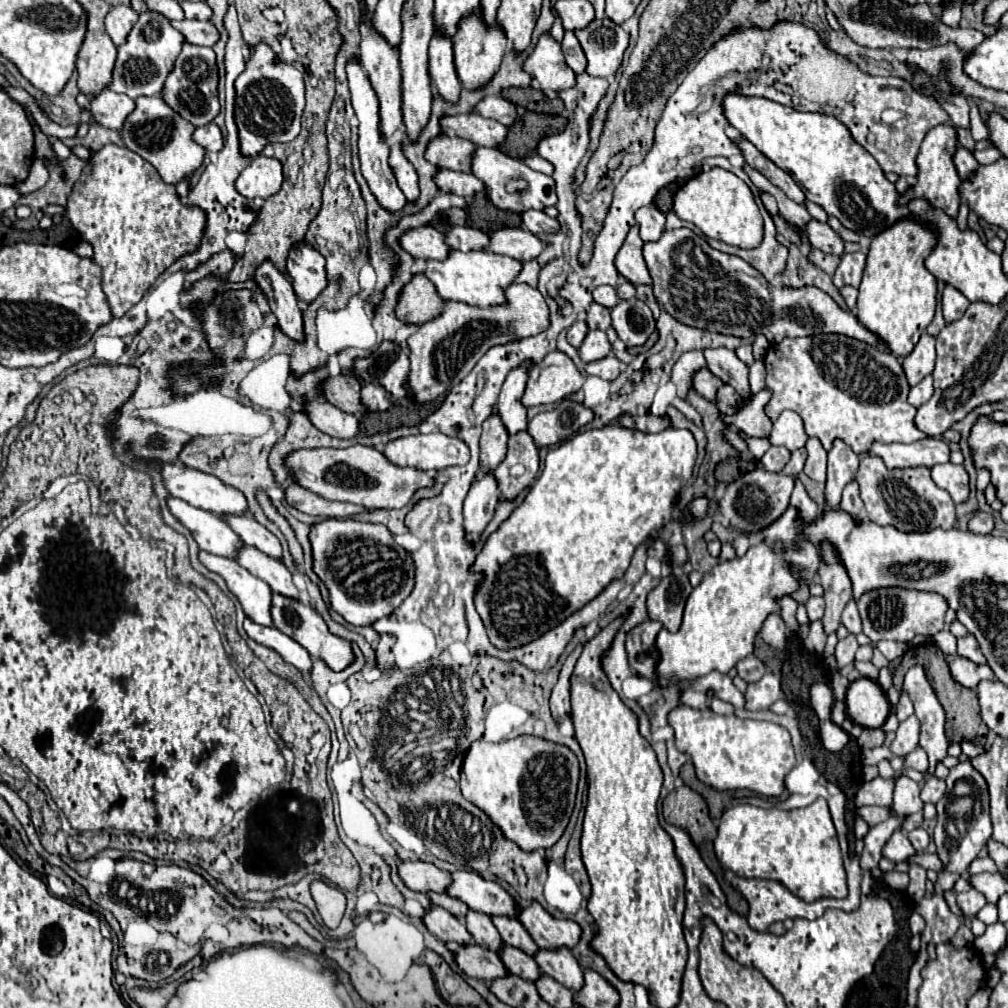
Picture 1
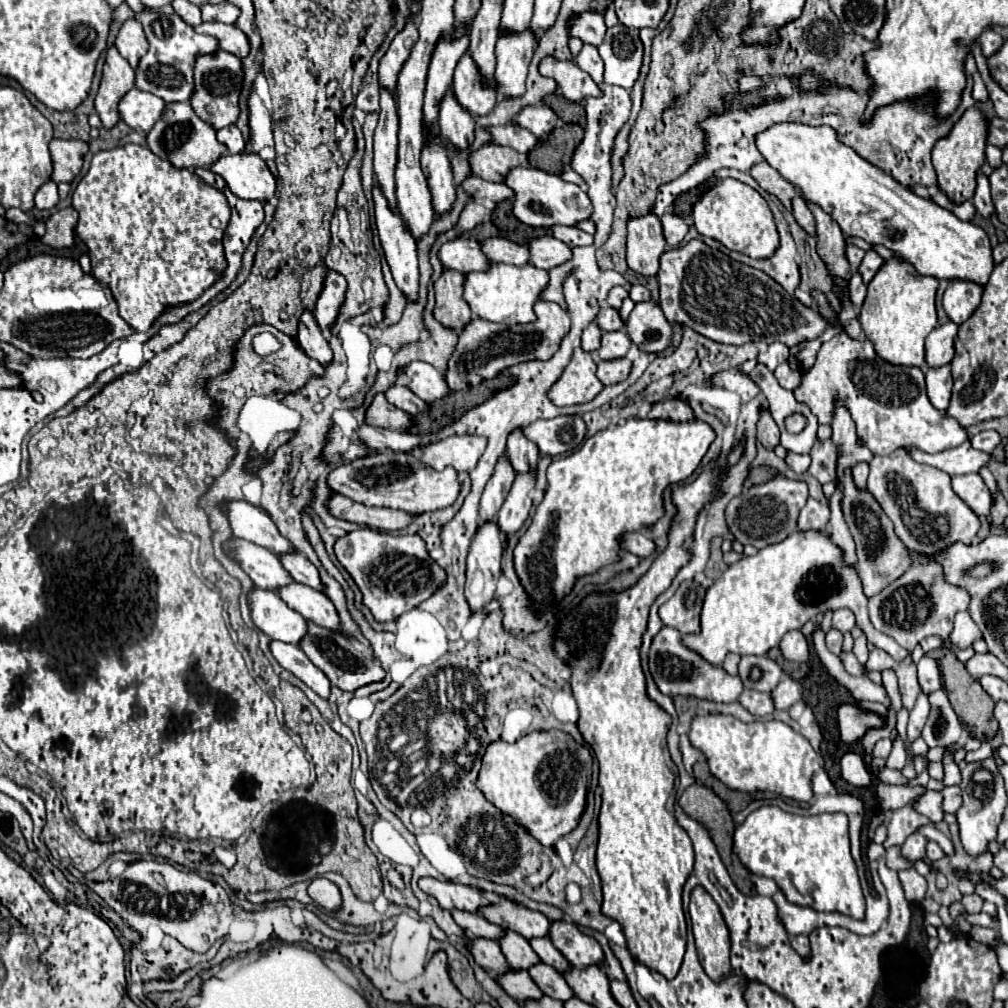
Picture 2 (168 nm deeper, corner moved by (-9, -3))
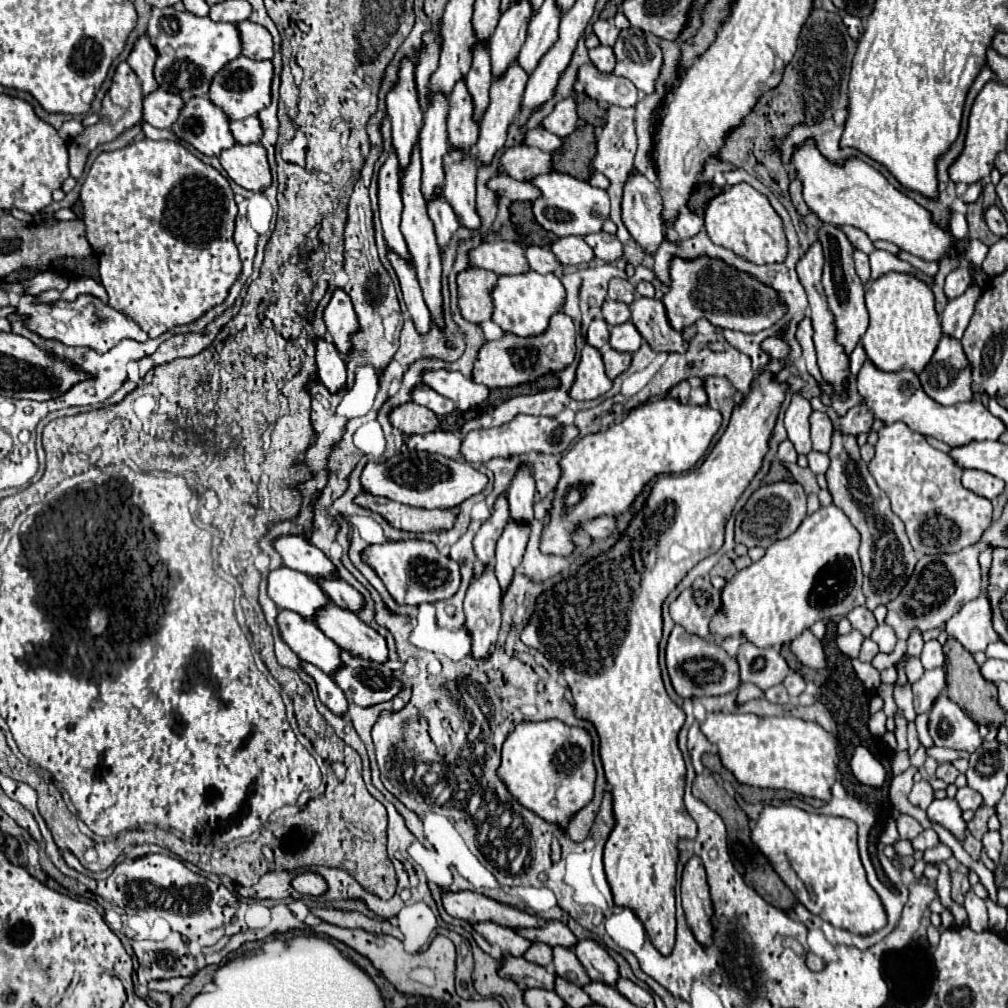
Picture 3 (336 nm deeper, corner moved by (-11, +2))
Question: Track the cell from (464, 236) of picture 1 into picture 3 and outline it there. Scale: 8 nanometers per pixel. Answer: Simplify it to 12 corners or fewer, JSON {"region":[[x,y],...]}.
{"region":[[526,248],[532,270],[554,274],[560,268],[554,252]]}

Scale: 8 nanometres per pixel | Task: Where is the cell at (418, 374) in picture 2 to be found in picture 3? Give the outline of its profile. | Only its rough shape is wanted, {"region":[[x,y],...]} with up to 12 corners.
{"region":[[460,372],[424,374],[424,382],[462,412],[482,404],[488,386]]}

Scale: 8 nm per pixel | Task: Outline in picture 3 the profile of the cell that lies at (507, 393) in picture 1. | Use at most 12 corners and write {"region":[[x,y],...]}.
{"region":[[520,466],[508,490],[510,520],[532,524],[534,476]]}

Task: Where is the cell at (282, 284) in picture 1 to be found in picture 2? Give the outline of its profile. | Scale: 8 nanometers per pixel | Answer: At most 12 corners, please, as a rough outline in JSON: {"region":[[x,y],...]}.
{"region":[[312,311],[298,319],[296,339],[320,365],[332,361]]}

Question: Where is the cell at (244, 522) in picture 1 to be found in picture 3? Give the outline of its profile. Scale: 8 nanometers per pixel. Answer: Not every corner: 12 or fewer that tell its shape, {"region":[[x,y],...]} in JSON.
{"region":[[344,580],[320,582],[336,606],[358,614],[362,594]]}

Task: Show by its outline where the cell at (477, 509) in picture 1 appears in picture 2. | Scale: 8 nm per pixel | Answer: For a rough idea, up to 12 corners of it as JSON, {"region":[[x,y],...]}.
{"region":[[496,521],[476,529],[468,551],[466,599],[494,599],[502,539]]}

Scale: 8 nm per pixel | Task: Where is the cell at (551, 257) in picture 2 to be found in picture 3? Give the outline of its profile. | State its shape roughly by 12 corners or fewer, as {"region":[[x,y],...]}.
{"region":[[582,236],[560,238],[552,244],[556,258],[568,264],[586,264],[594,250]]}

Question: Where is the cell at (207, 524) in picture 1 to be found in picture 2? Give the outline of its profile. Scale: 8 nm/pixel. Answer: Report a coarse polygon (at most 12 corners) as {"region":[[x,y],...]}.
{"region":[[230,537],[222,549],[262,589],[292,581],[272,551]]}

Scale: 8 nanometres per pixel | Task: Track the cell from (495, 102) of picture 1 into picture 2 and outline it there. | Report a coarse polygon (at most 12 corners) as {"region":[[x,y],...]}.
{"region":[[546,105],[520,109],[512,123],[540,139],[554,129],[558,115]]}

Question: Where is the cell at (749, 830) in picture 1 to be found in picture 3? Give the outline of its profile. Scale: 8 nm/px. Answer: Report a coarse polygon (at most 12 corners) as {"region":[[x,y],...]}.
{"region":[[764,806],[752,842],[812,914],[886,926],[852,820]]}

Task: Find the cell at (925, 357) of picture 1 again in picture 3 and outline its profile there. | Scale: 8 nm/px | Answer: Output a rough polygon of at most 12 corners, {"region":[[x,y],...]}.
{"region":[[970,284],[948,302],[942,332],[962,338],[984,286]]}

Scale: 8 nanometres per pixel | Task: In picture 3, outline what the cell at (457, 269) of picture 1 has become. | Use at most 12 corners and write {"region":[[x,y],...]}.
{"region":[[556,274],[500,276],[492,320],[528,338],[564,306]]}

